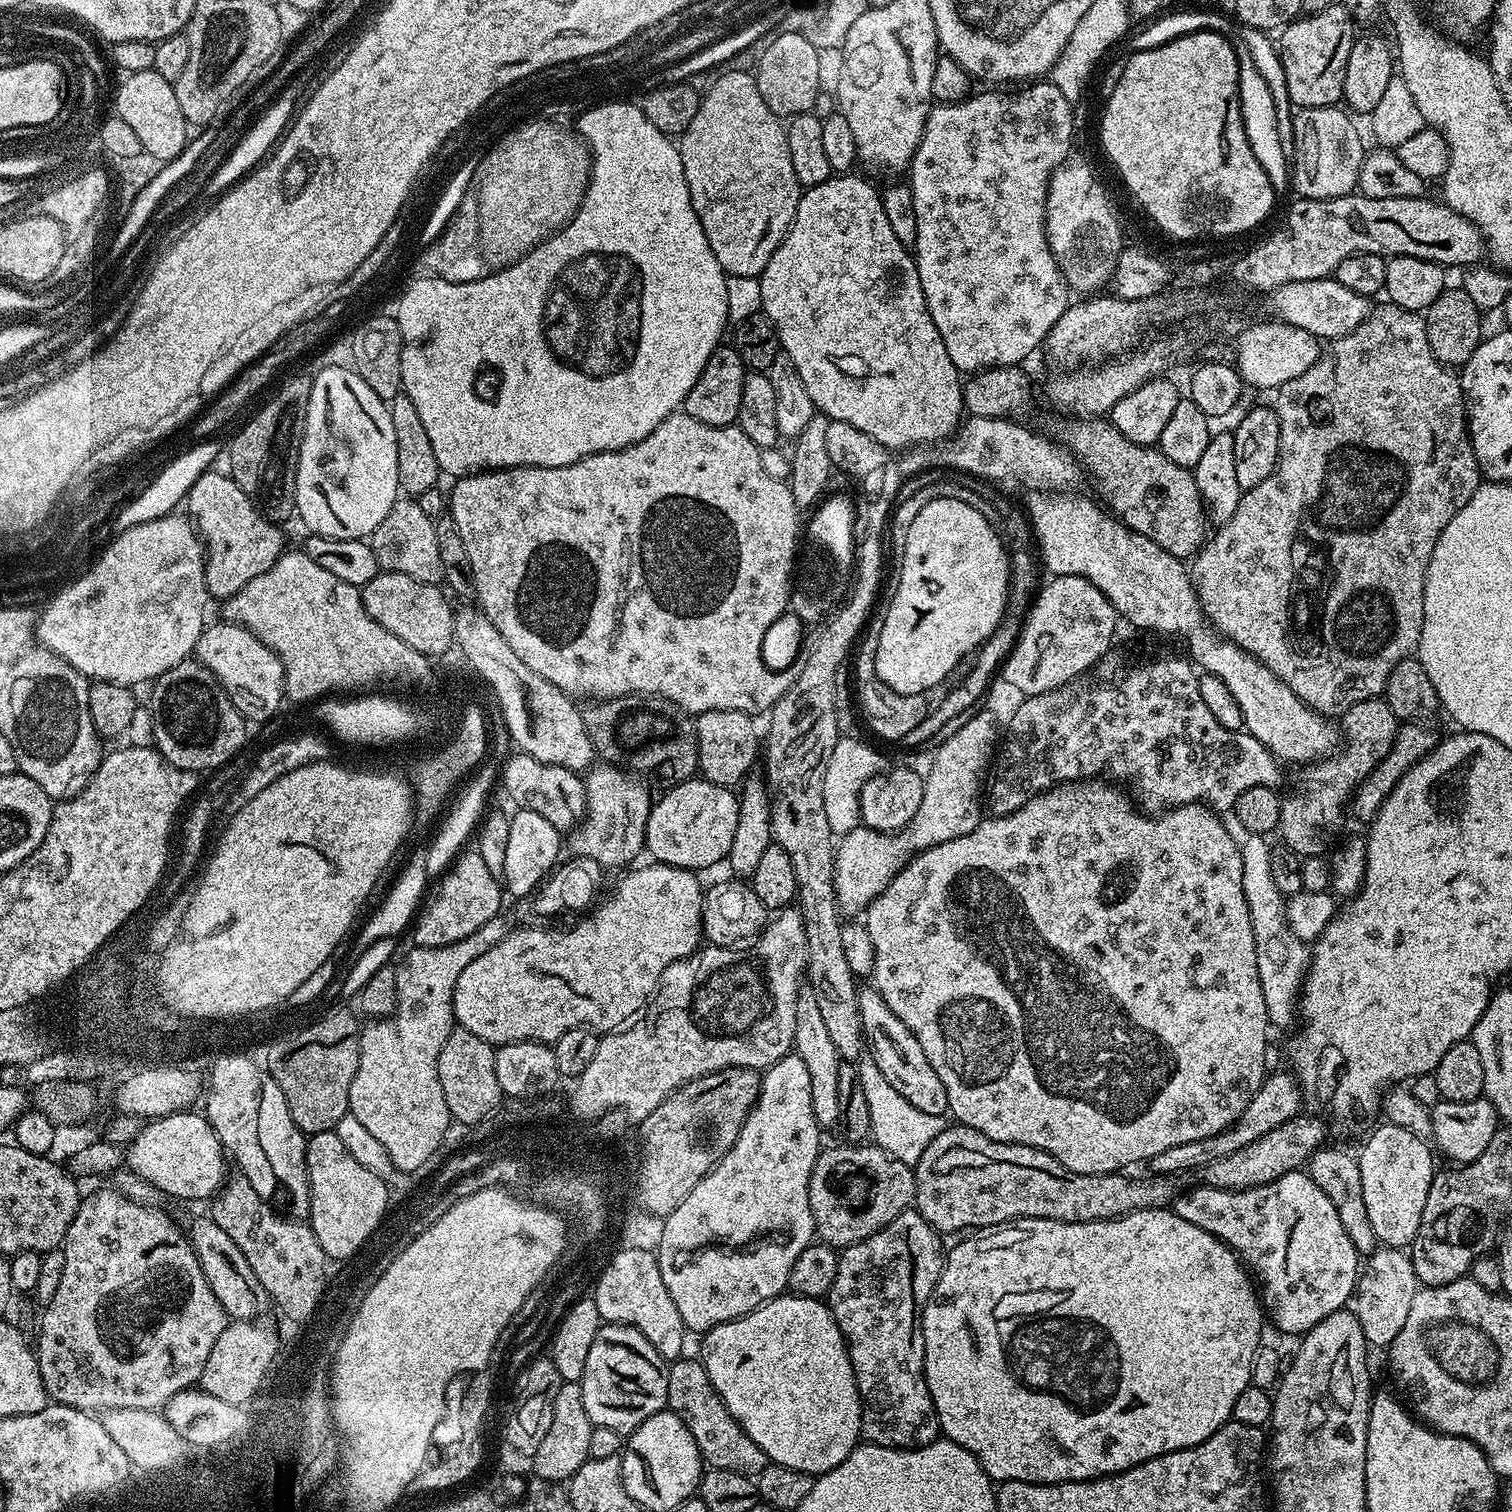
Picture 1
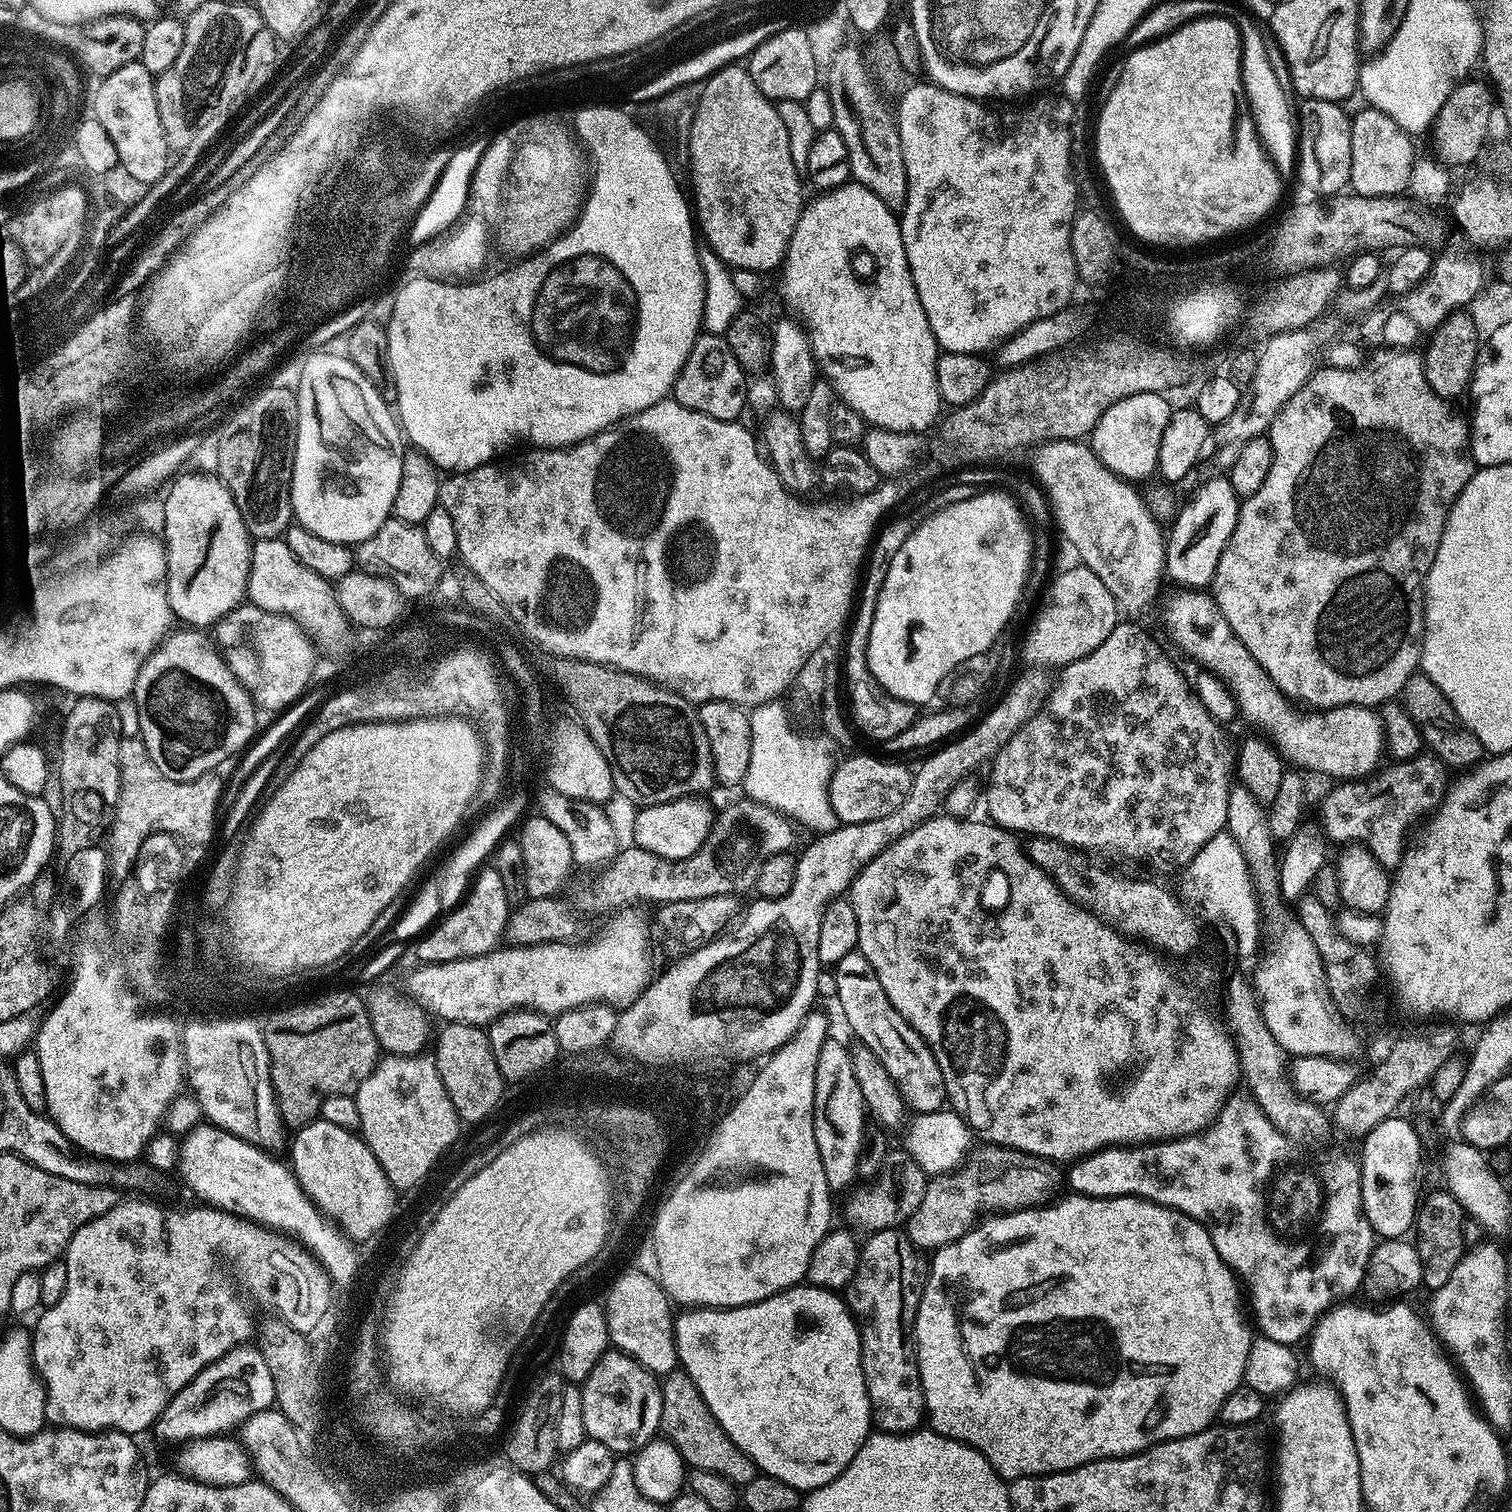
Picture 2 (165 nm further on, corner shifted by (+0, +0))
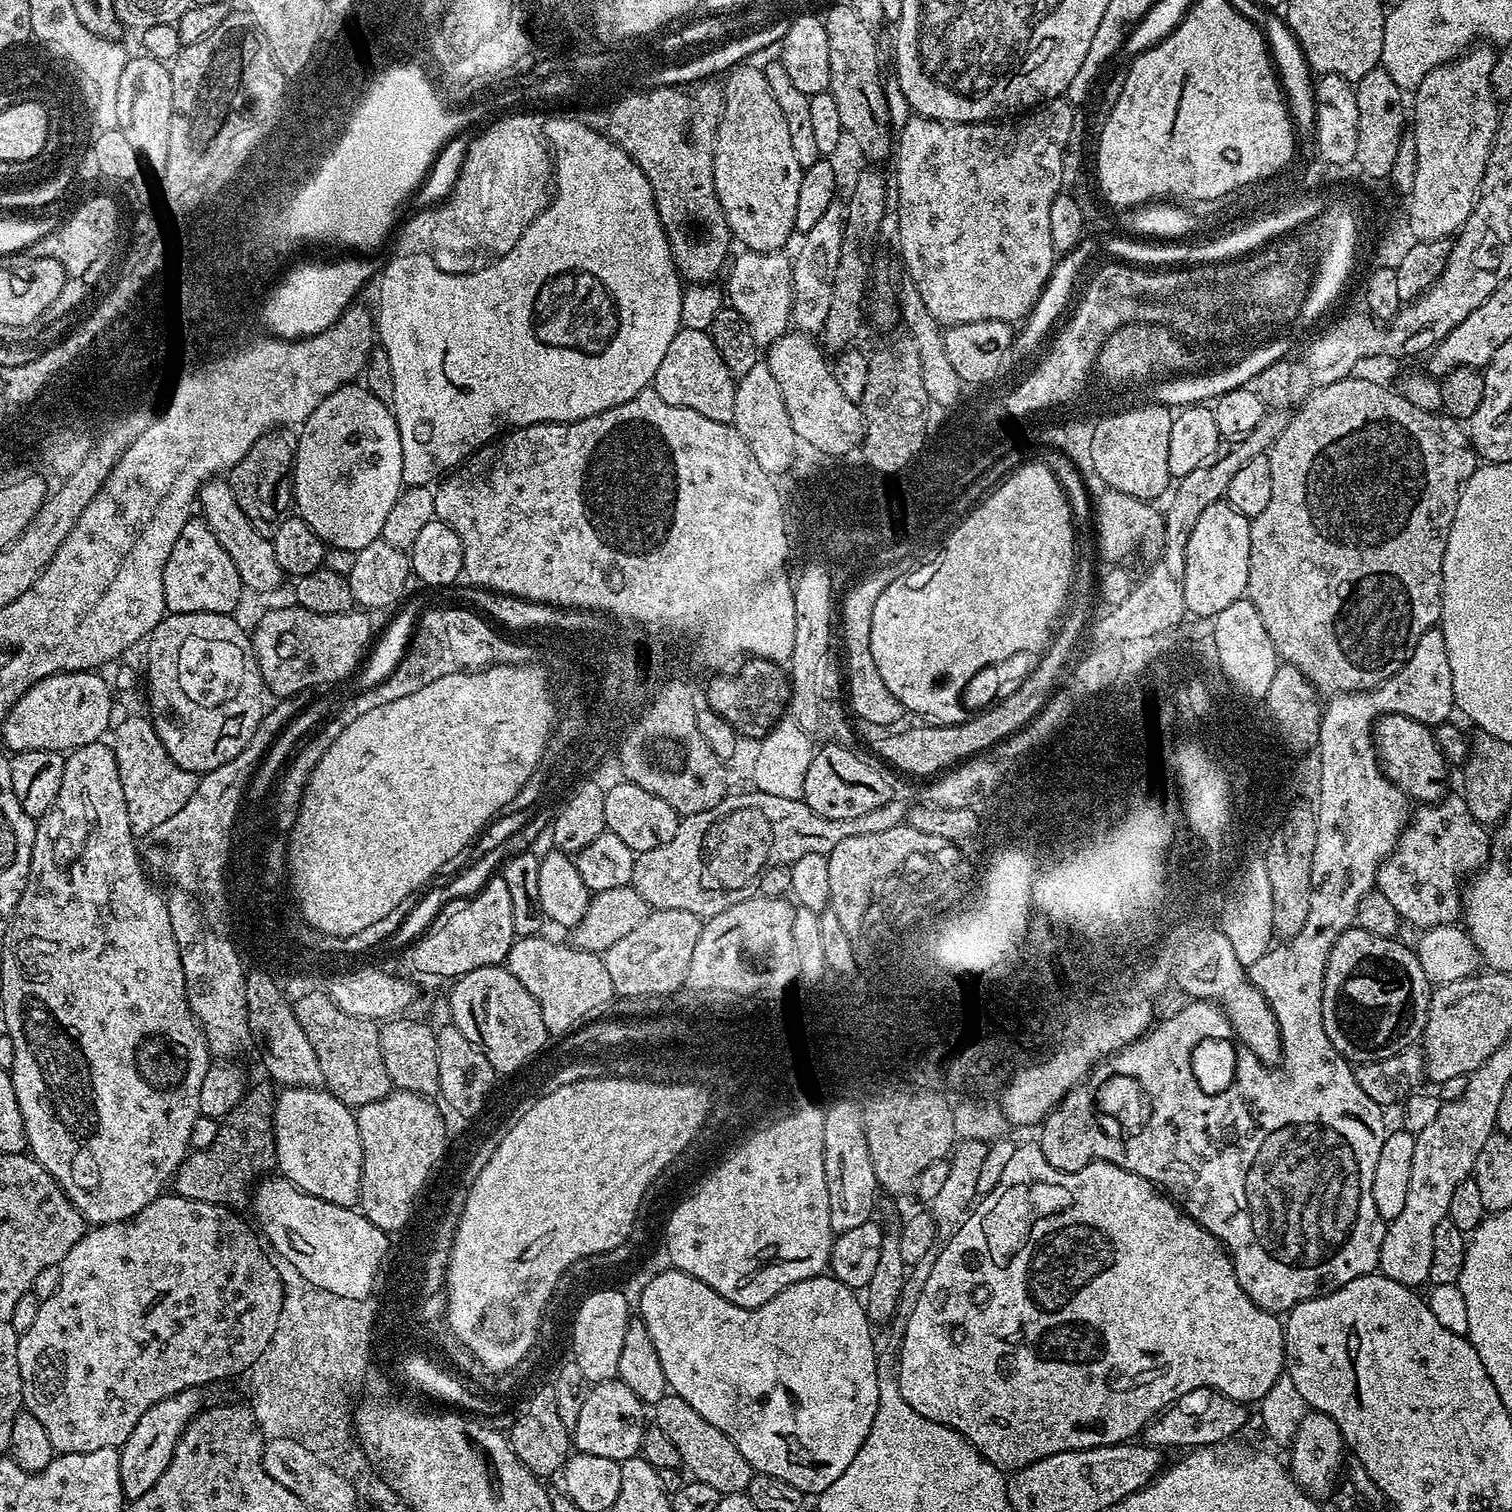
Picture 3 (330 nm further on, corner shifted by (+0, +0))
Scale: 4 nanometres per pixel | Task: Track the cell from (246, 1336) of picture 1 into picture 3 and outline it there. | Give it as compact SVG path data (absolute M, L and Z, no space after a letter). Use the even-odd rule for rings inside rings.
M187 1388L185 1392L162 1398L162 1402L154 1402L154 1406L150 1406L150 1410L138 1418L138 1426L134 1426L130 1438L126 1438L124 1445L118 1449L125 1501L142 1498L142 1494L146 1494L146 1490L150 1490L150 1486L162 1478L186 1426L205 1407L206 1401L200 1395L201 1389Z

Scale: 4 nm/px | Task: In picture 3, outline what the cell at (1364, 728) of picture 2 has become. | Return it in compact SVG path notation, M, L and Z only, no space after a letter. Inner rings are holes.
M1402 714L1382 716L1376 721L1372 729L1372 742L1376 749L1376 758L1380 765L1380 771L1384 773L1384 777L1390 783L1398 786L1398 790L1402 790L1405 796L1420 804L1434 804L1437 800L1444 799L1446 795L1444 779L1448 776L1450 765L1444 759L1442 750L1436 741L1436 735L1429 725L1418 722L1409 716L1403 716Z

